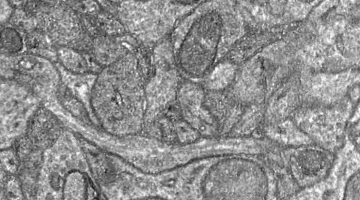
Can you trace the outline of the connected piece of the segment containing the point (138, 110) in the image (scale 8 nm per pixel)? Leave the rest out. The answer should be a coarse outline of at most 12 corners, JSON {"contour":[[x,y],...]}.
{"contour":[[134,51],[101,69],[91,105],[103,130],[143,133]]}

